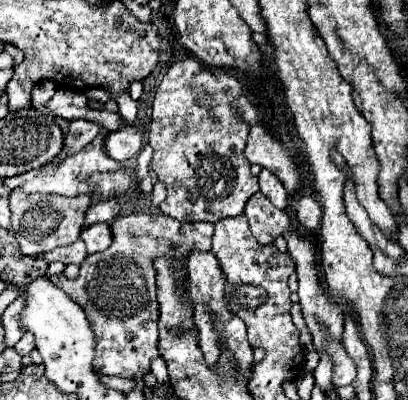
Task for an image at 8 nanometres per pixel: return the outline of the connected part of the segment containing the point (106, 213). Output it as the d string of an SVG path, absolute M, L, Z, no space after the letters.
M116 197L104 199L104 201L90 205L86 219L84 219L84 225L92 225L92 223L98 223L98 221L114 221L118 215L120 215L118 199Z

